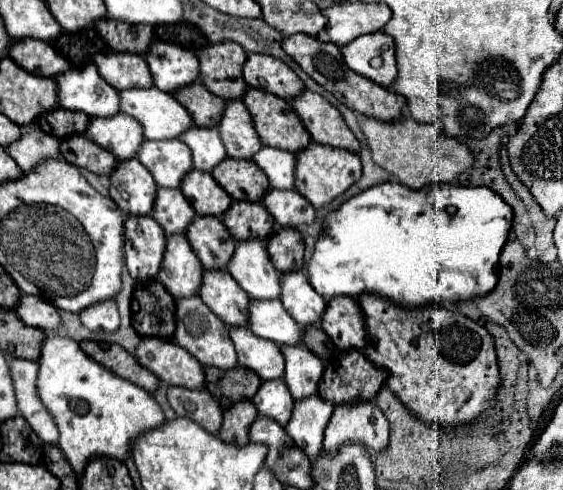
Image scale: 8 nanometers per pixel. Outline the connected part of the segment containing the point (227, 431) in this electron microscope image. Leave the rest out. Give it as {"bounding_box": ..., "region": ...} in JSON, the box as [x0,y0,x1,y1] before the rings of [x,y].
{"bounding_box":[219,399,257,443],"region":[[[243,399],[243,403],[235,403],[235,407],[229,407],[223,413],[223,425],[219,431],[219,437],[227,443],[249,443],[249,427],[257,417],[257,409],[249,399]]]}

